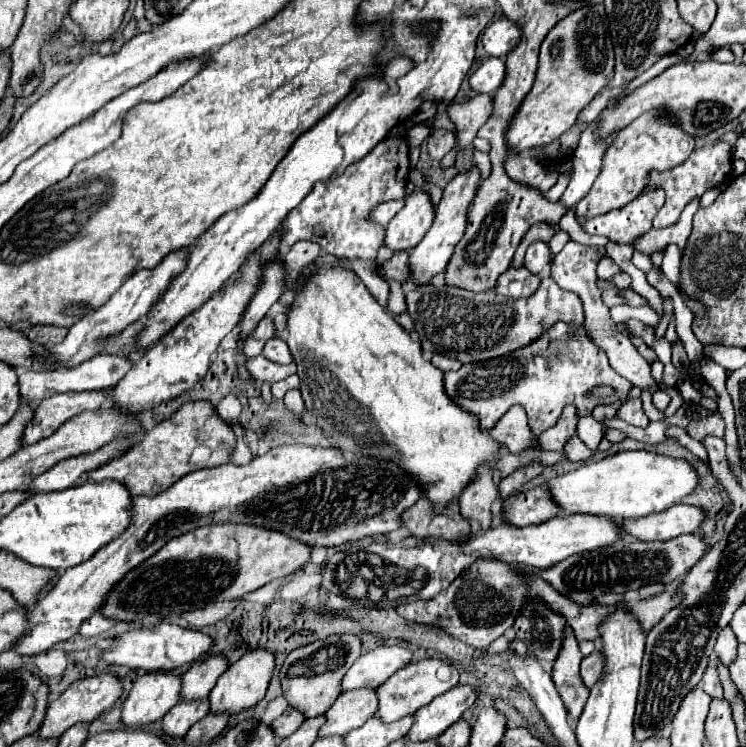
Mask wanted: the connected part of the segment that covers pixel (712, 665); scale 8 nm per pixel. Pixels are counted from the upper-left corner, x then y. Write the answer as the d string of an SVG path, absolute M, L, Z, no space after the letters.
M711 660L705 674L703 674L703 680L701 680L701 688L713 696L713 698L721 698L723 696L723 688L721 688L721 680L719 680L719 672L717 672L717 660Z

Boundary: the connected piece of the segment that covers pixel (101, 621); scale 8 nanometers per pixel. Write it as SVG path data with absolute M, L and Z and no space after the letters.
M99 612L97 614L93 614L91 618L87 618L81 626L79 626L79 630L77 630L77 634L79 636L83 636L83 638L91 638L91 636L99 636L99 634L107 634L113 626L115 626L117 622L115 620L109 620L109 618L105 618L105 616L101 616Z

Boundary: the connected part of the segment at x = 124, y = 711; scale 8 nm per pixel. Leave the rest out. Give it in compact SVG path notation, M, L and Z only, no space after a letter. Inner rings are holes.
M149 672L139 678L121 708L121 722L127 728L143 728L157 722L179 702L179 678L163 672Z

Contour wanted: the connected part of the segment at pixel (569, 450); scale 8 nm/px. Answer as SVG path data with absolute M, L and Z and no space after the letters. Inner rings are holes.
M577 436L569 438L563 452L565 452L567 460L571 460L571 462L585 462L585 460L589 460L593 456L593 450L589 450Z

